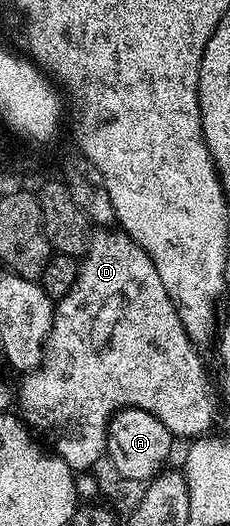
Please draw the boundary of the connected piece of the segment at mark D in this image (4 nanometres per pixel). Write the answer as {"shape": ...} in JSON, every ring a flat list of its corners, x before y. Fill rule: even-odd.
{"shape":[[121,229,95,230,91,234,90,245,86,249,86,254,81,256,75,283,68,289,66,296,57,300,52,329,46,339,46,353,42,357,41,365,35,371,27,371,21,376,22,384,18,387,18,397,16,393,16,401,17,403,19,401,22,405,21,418,49,444,53,454,61,457,70,466,71,471,75,473,89,472,90,466,98,458,101,460,105,456,106,428,110,422,110,416,126,407,144,409,148,413,152,413,152,417,156,417,156,421,164,423,171,436,183,435,186,441,205,436,211,430,209,427,214,423,214,391,210,388,210,379,206,376,205,369,202,368,202,359,198,356,198,351,199,348,188,337,188,333,178,316,178,310,174,308,174,302,170,300,169,293,164,289,164,281,160,281,160,273,156,273,156,265,152,265,146,250]]}

